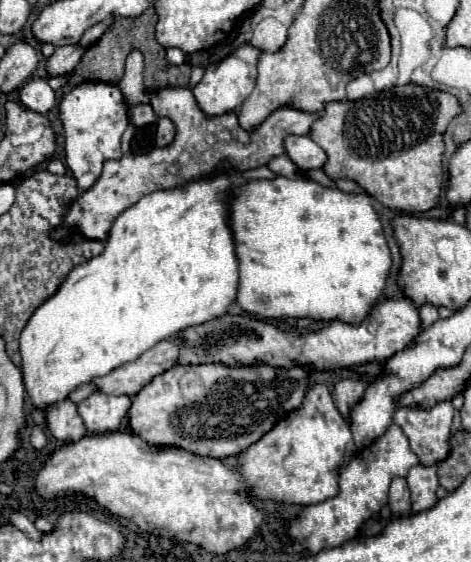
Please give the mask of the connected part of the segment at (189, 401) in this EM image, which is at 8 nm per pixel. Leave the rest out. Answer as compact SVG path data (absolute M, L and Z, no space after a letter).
M175 365L167 373L161 373L143 389L131 397L131 409L127 411L127 423L137 437L143 437L147 445L167 445L187 449L201 457L231 457L261 439L275 421L283 419L289 411L297 409L303 401L309 371L299 367L273 369L267 365L231 369L225 365Z

